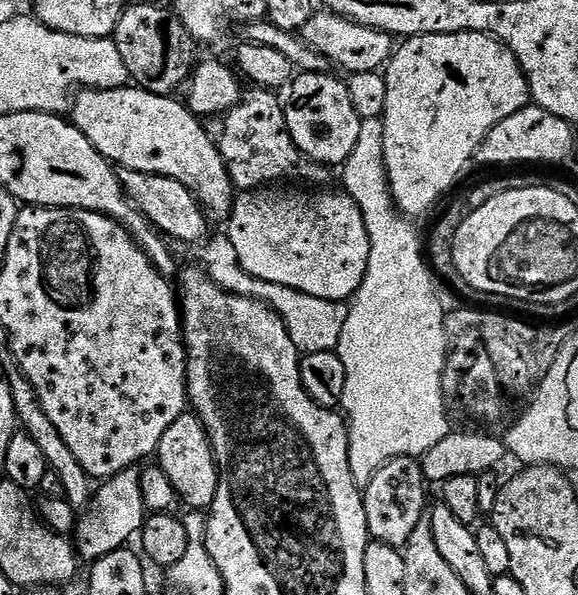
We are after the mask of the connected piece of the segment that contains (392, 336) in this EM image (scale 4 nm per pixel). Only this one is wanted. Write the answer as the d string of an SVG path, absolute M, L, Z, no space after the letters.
M382 119L364 120L359 128L359 140L355 140L355 148L351 148L351 156L340 167L341 182L344 193L354 198L357 206L363 212L363 224L367 224L367 232L371 240L371 256L369 257L369 267L367 268L367 276L363 280L363 284L358 288L355 297L349 306L349 315L347 316L347 324L343 324L343 336L339 353L345 371L347 372L347 388L345 389L345 401L343 403L343 414L347 419L349 428L349 459L351 460L351 476L355 476L355 484L365 487L367 483L375 476L375 472L379 472L379 468L383 468L385 462L389 462L392 458L412 458L426 454L431 448L435 448L435 444L439 444L439 440L443 440L451 432L451 419L445 408L445 393L443 392L443 384L441 378L445 375L445 360L447 357L447 337L445 334L445 316L446 307L441 307L441 298L437 295L437 286L433 283L435 279L434 271L431 269L426 251L423 249L423 238L417 235L417 230L412 226L410 219L402 214L397 208L397 203L393 201L393 193L389 191L389 177L387 176L387 168L383 158L383 128L385 127Z

